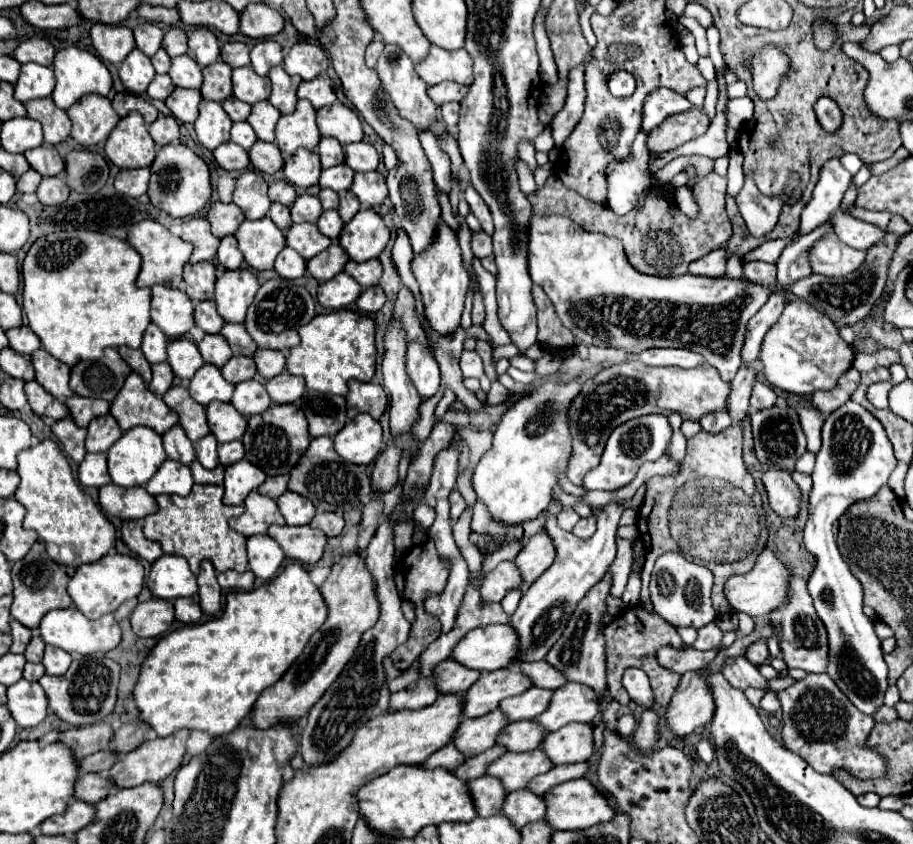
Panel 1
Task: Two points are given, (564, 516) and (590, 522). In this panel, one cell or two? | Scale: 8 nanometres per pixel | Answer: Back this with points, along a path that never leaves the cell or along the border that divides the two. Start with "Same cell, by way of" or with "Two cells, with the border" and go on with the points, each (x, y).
Two cells, with the border (571, 532), (571, 530), (576, 526), (576, 523), (578, 523), (578, 521), (581, 518)

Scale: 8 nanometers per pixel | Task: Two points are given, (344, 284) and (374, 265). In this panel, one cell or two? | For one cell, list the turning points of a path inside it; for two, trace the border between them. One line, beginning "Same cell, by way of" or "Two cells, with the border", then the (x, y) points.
Two cells, with the border (344, 270), (346, 273), (348, 273), (348, 275), (354, 277), (354, 279), (358, 281), (358, 283), (363, 287), (363, 289)

